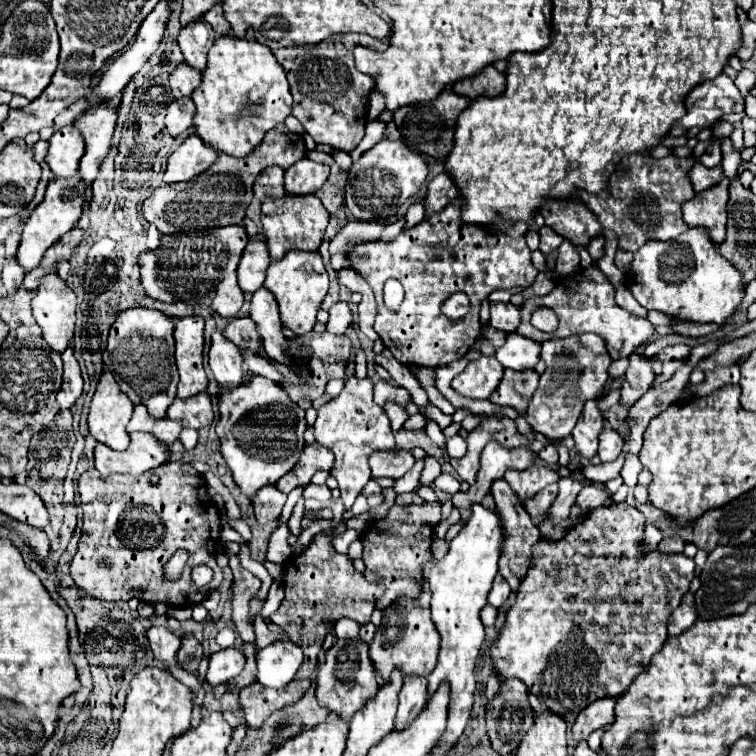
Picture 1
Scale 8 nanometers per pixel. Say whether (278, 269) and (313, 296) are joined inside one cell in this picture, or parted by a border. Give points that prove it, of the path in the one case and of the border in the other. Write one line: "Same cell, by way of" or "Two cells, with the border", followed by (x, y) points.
Same cell, by way of (297, 280)

